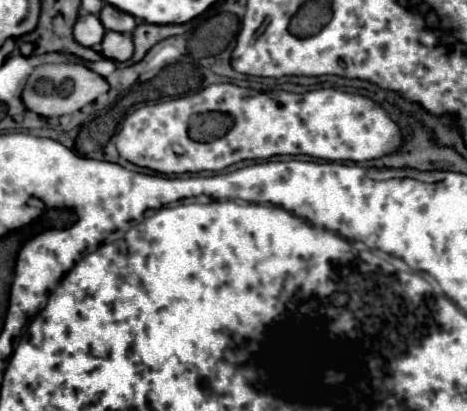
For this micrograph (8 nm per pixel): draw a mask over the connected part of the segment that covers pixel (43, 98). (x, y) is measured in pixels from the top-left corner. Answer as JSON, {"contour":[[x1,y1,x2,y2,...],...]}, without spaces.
{"contour":[[49,63,39,65,27,79,23,89,23,103,29,111,41,117,61,117,67,113,75,113,87,103,93,103,99,95,109,91,109,83,81,63]]}

